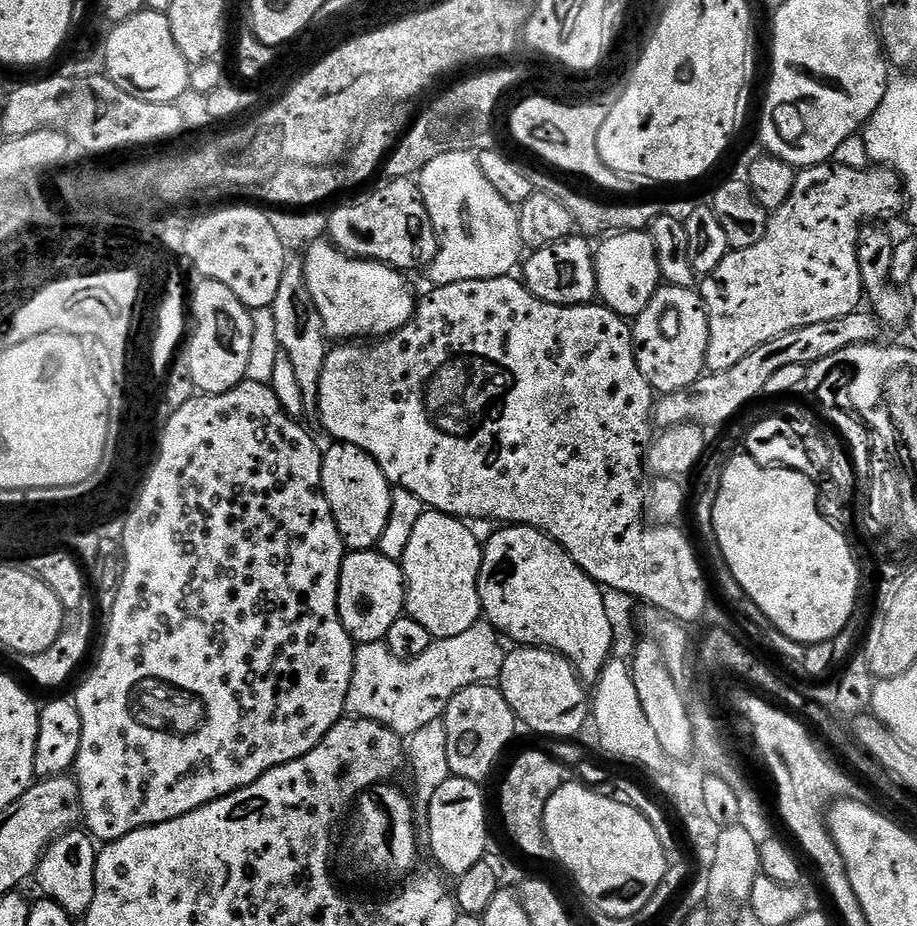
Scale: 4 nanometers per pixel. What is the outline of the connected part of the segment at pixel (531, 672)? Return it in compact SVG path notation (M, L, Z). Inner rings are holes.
M516 646L505 655L502 674L498 681L500 693L506 698L512 713L517 721L524 724L532 732L547 738L576 738L576 735L587 725L590 720L590 692L583 680L576 672L576 667L565 658L552 652L548 648L535 646Z

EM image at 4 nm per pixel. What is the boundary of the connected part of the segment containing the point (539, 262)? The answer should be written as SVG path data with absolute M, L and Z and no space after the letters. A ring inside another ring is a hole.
M573 234L545 248L535 249L523 261L522 279L542 302L551 304L590 304L597 299L594 248L583 235Z

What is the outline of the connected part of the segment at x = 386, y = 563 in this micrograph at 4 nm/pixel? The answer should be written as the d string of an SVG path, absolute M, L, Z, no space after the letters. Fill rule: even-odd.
M379 550L349 551L342 562L338 586L338 614L342 626L357 645L379 644L387 637L390 626L405 615L404 569L399 563L386 558Z

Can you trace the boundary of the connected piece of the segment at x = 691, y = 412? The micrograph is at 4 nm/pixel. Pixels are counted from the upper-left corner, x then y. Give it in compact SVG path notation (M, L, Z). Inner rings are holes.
M857 310L854 314L846 314L846 318L834 318L831 322L817 322L815 326L802 326L798 330L790 330L786 334L778 334L778 338L770 338L754 354L746 354L742 362L730 366L730 370L721 372L708 372L700 376L689 388L683 388L677 392L661 395L657 399L654 409L654 420L661 429L672 428L675 424L724 424L731 416L736 416L752 399L763 393L767 380L778 370L785 366L807 366L817 364L822 358L830 358L830 354L838 354L838 350L846 350L855 344L874 344L881 339L882 325L880 319L868 310Z

